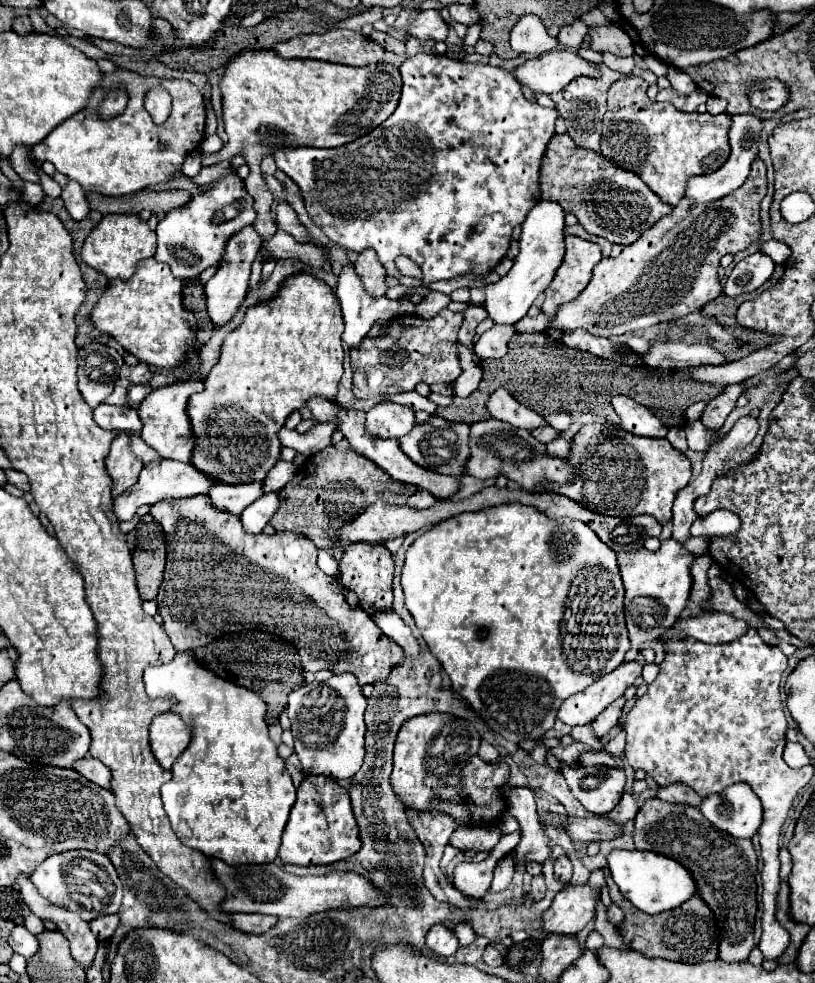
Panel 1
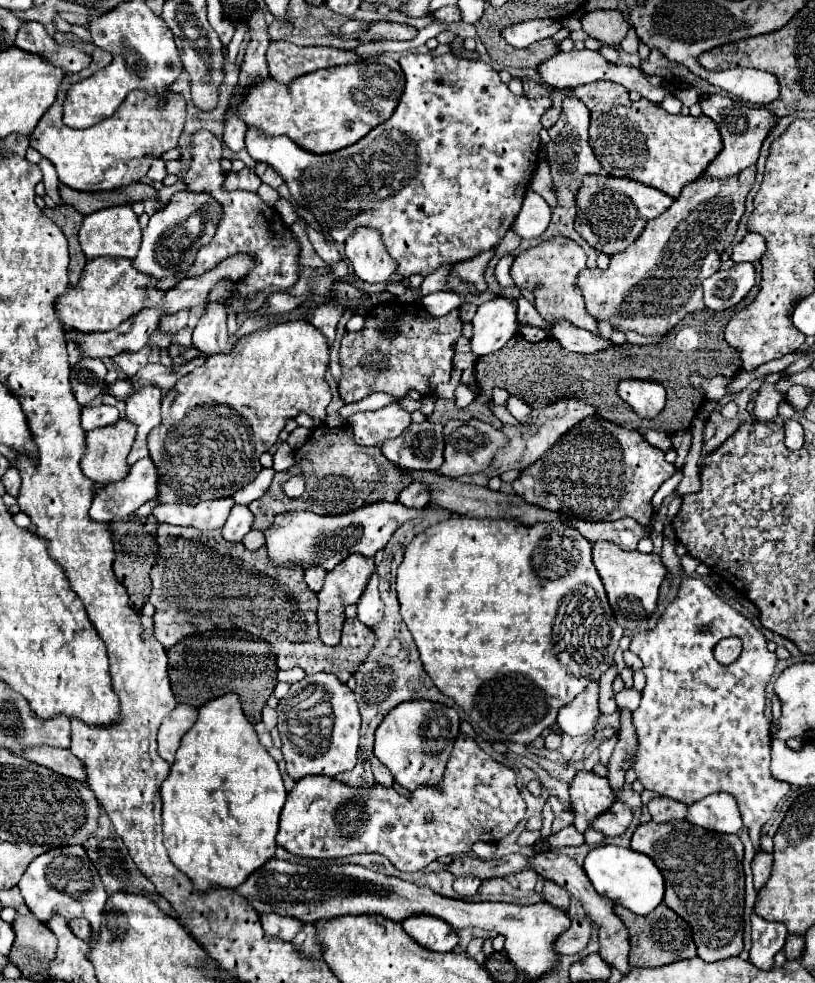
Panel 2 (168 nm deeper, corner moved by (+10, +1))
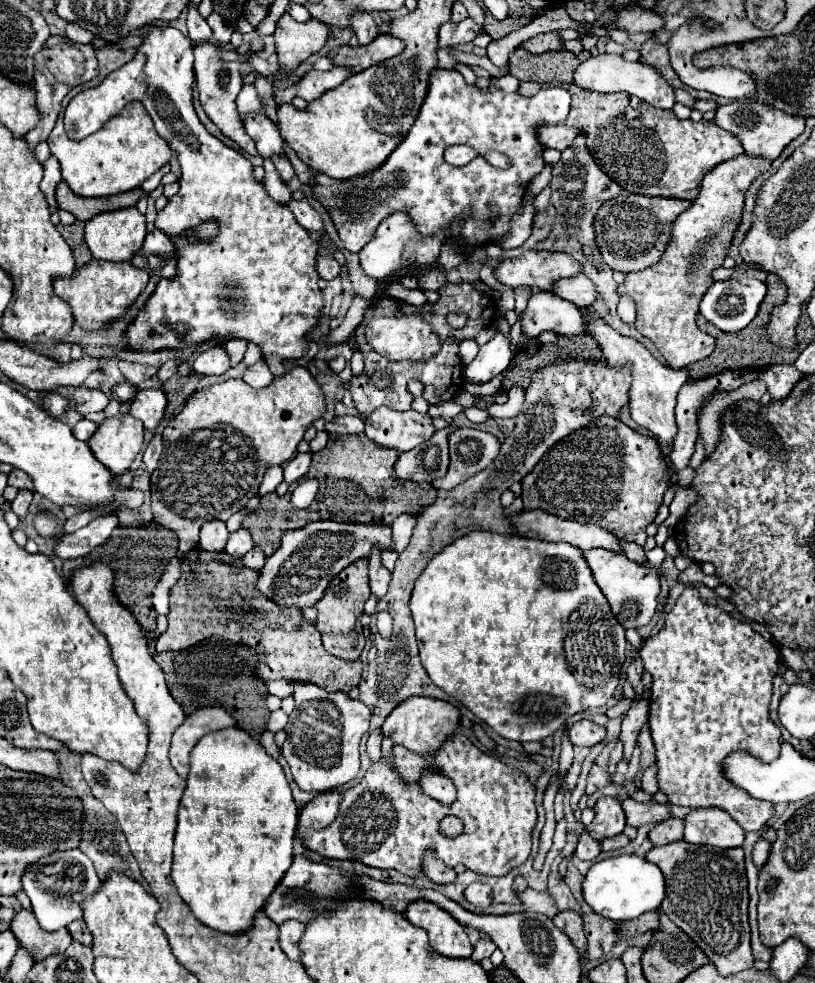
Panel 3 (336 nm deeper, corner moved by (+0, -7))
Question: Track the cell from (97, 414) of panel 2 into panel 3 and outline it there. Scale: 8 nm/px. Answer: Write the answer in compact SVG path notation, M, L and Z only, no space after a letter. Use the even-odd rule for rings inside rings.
M84 418L84 420L80 420L80 422L74 426L74 436L76 436L78 440L82 440L82 442L88 442L90 436L92 436L96 430L98 430L98 424Z

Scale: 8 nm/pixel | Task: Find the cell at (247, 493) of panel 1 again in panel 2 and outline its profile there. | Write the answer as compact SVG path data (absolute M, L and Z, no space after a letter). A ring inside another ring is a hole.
M232 498L200 502L196 506L164 504L164 506L156 506L152 516L158 522L178 524L178 526L192 526L200 532L208 532L208 530L216 530L216 528L224 526L232 506L234 506Z

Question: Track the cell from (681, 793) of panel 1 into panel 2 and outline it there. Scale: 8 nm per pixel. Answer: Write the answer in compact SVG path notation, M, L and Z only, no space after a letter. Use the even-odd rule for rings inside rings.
M660 796L660 798L652 798L650 800L648 810L650 810L652 820L662 824L662 822L672 822L672 820L682 820L686 816L688 806L682 804L682 802L672 800L672 798Z

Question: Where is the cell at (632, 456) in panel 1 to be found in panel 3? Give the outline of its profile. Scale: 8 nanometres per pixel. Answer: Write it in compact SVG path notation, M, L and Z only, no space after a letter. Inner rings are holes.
M600 416L596 422L576 430L576 434L570 434L548 450L548 454L544 454L542 462L536 464L536 468L522 480L522 500L526 510L542 508L560 518L606 528L618 538L634 540L636 544L644 546L648 538L646 526L652 524L658 514L670 476L668 462L664 460L664 454L654 438L634 432L612 416Z

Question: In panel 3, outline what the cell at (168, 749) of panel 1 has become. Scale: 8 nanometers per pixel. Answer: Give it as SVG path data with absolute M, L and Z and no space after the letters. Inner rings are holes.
M198 708L186 720L176 728L172 734L172 748L170 748L170 762L174 770L186 778L188 776L188 756L194 744L206 734L214 732L218 728L228 728L234 726L236 720L224 710L224 708Z

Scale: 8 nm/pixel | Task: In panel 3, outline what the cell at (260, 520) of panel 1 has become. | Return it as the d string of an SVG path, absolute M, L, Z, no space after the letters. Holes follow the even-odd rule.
M240 528L240 530L236 530L236 532L230 534L228 544L226 544L226 552L228 552L230 556L242 556L242 554L246 554L252 546L254 546L254 542L252 542L252 532L250 532L248 528Z

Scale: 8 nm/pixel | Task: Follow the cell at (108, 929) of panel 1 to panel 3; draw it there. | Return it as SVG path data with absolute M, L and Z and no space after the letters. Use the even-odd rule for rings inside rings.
M84 920L72 922L72 924L68 926L68 930L70 930L70 934L72 934L72 938L74 938L76 942L80 942L80 944L84 944L84 946L90 946L92 934L90 934L90 930L88 930L88 926L86 926Z

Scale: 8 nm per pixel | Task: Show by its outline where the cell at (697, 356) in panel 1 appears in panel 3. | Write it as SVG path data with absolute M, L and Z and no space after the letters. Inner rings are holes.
M538 292L528 300L522 314L522 330L530 338L536 338L546 330L570 340L584 334L580 328L580 310L572 302L548 292Z

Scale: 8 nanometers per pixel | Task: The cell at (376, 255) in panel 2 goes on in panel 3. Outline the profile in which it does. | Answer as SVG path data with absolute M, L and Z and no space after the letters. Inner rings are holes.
M396 212L378 226L378 230L372 236L372 242L368 242L358 252L358 256L360 256L360 266L366 272L366 276L374 278L380 286L384 286L388 280L396 278L402 268L434 264L438 260L440 248L442 248L440 238L432 238L432 242L424 242L424 238L420 240L410 216L404 212Z

